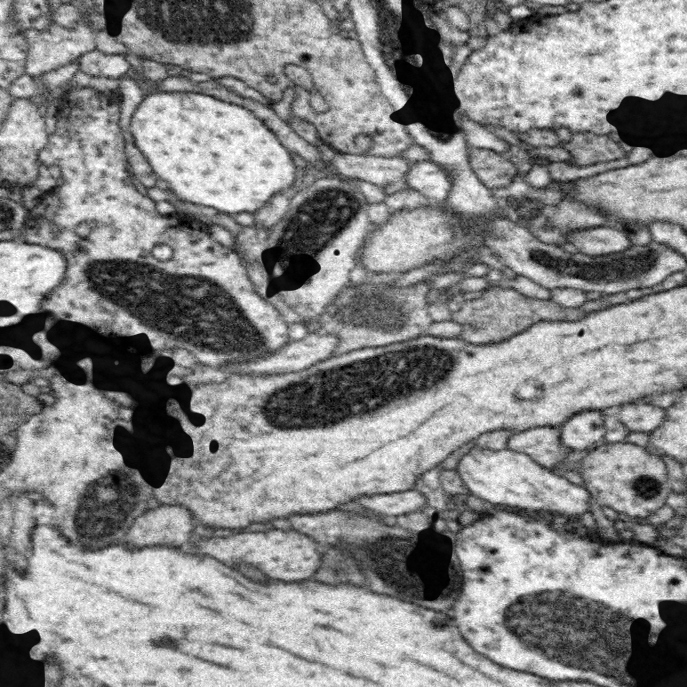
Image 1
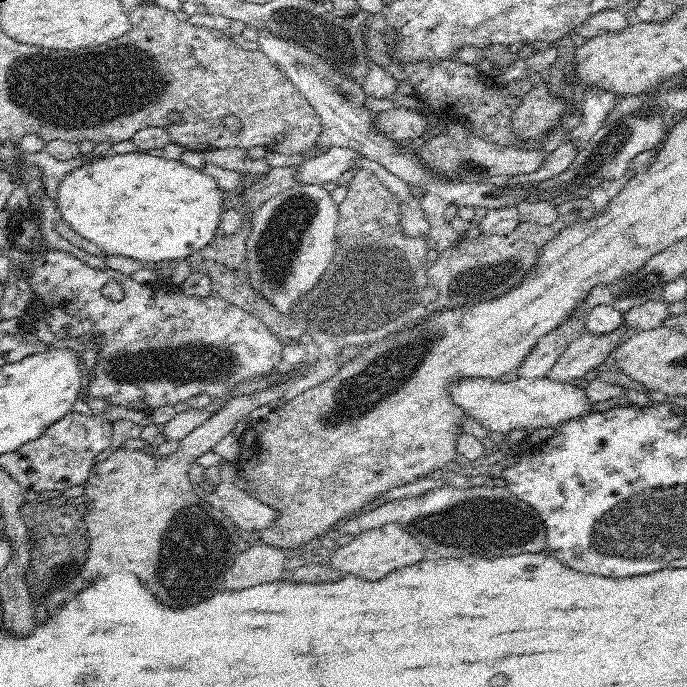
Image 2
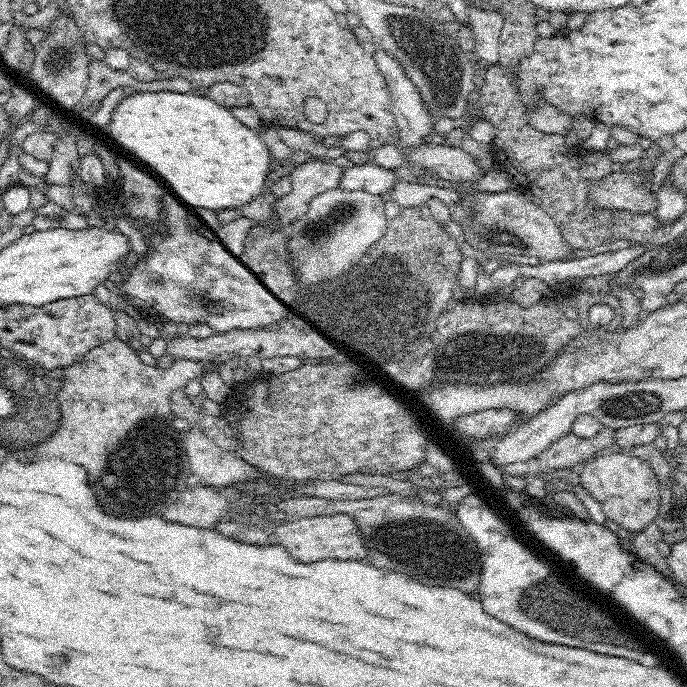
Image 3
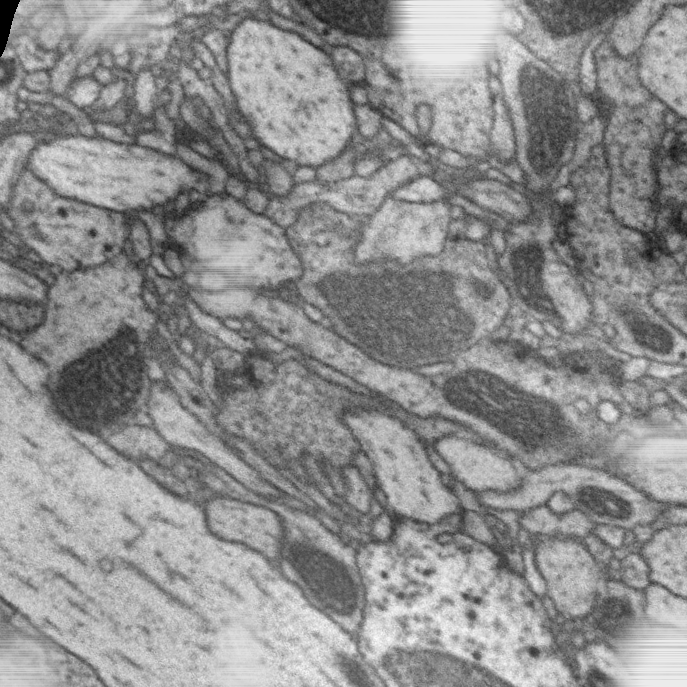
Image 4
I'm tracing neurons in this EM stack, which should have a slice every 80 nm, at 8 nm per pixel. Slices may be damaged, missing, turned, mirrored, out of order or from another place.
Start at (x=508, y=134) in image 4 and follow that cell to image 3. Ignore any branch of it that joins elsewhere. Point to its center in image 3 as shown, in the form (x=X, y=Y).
(x=415, y=121)

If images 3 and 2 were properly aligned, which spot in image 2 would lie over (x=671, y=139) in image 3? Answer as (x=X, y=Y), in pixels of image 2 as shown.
(x=578, y=27)

